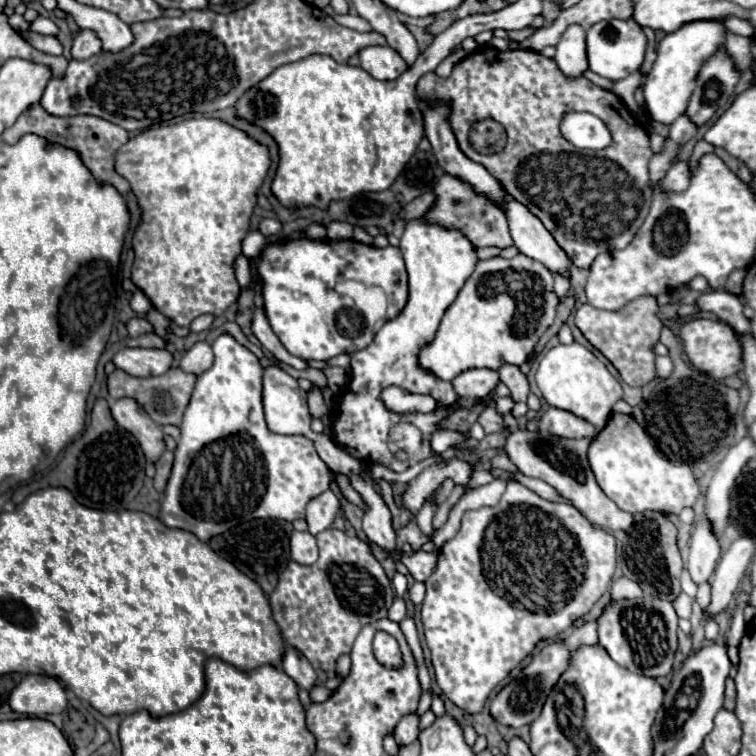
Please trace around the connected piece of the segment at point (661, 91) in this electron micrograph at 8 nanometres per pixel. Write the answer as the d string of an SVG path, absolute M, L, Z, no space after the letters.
M689 22L677 32L667 34L657 44L657 60L643 80L643 96L651 120L671 124L687 110L687 102L695 88L695 78L703 66L703 60L713 56L721 44L725 44L723 22Z

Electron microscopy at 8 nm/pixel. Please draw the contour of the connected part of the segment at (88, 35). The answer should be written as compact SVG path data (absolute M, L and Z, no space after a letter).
M81 30L73 42L71 54L75 60L87 60L89 56L95 56L103 50L103 44L99 40L99 36L95 36L95 32L91 30Z

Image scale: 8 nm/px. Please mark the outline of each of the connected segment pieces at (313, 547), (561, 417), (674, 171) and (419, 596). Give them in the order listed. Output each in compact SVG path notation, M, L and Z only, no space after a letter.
M309 532L291 534L291 558L299 564L313 564L317 560L317 542Z
M549 408L541 416L539 428L561 438L593 438L593 430L595 430L595 426L589 424L587 420L559 408Z
M675 162L667 176L663 178L661 186L665 190L671 190L671 192L683 192L687 186L689 186L689 180L691 180L691 170L689 170L689 162Z
M415 582L414 585L409 589L410 600L415 605L422 604L425 597L425 592L426 592L426 588L425 588L424 583Z

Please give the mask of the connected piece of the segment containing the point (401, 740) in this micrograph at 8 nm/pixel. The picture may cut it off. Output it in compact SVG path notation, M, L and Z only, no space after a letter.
M409 714L409 716L403 716L393 732L395 740L399 746L407 746L411 744L413 740L417 740L419 736L419 716L417 714Z

